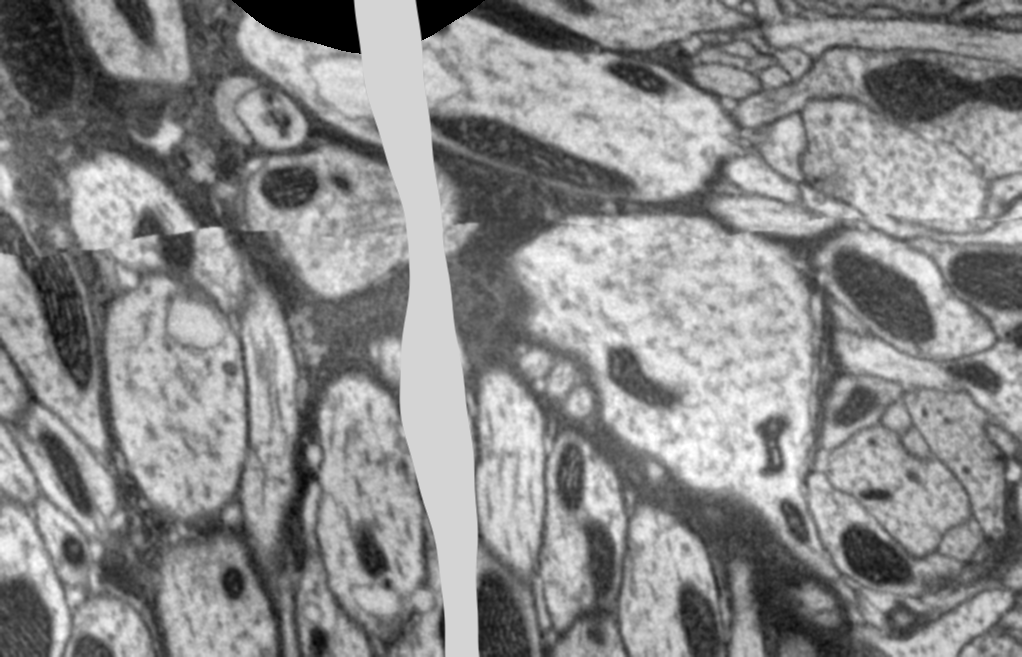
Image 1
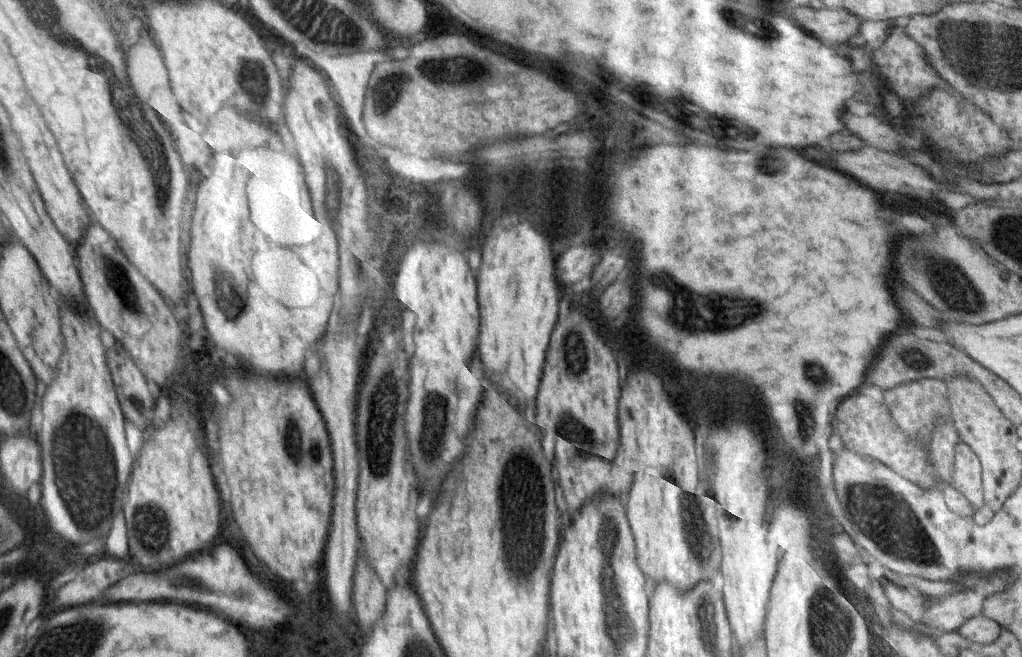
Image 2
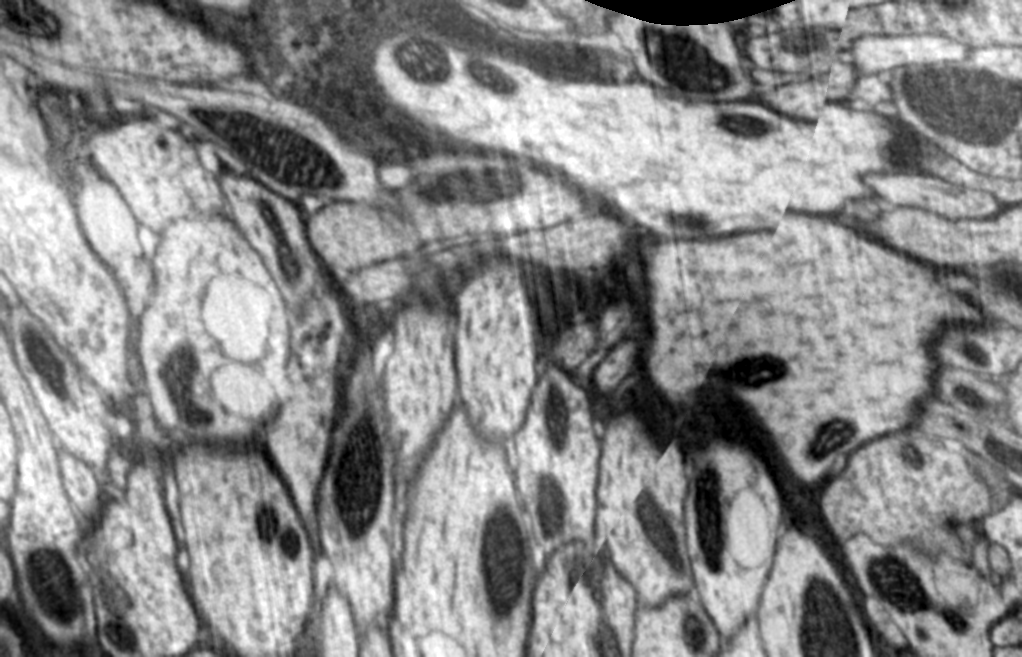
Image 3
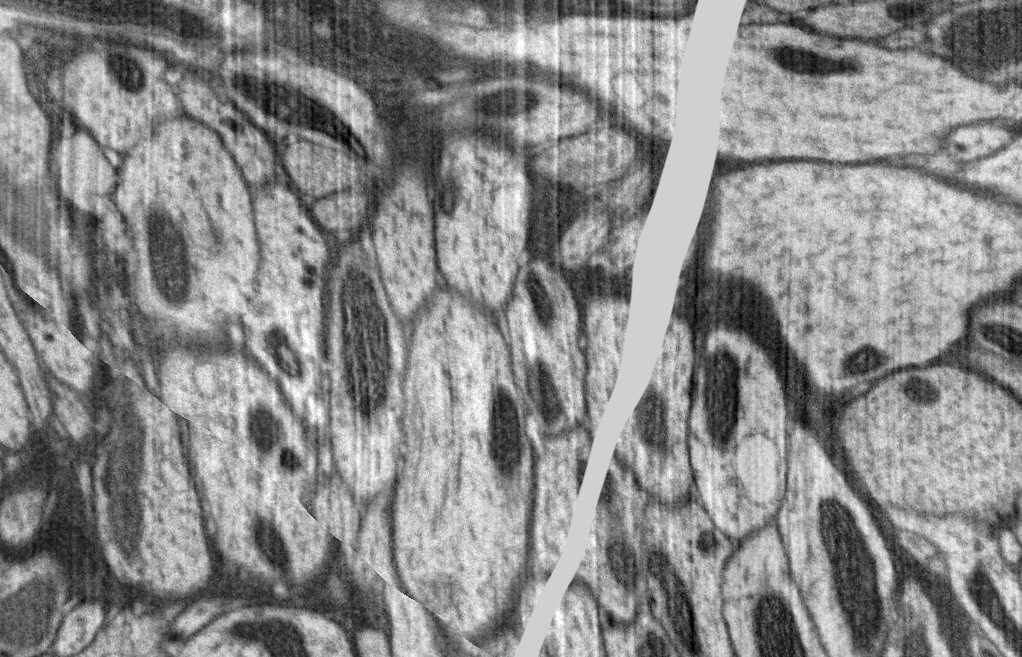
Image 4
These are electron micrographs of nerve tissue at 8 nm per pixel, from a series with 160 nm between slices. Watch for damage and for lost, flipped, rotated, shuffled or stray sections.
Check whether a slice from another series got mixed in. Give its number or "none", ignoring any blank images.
none

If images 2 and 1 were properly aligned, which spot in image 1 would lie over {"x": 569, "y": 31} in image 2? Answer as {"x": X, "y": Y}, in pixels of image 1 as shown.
{"x": 500, "y": 115}

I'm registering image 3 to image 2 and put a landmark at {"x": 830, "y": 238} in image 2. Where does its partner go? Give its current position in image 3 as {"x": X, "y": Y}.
{"x": 811, "y": 297}

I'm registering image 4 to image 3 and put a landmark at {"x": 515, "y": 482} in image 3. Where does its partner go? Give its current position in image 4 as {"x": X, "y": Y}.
{"x": 518, "y": 409}

